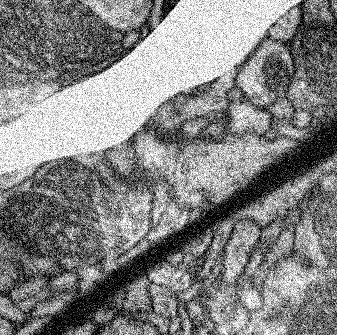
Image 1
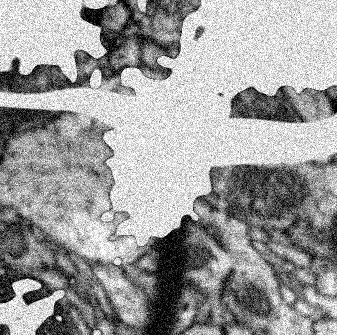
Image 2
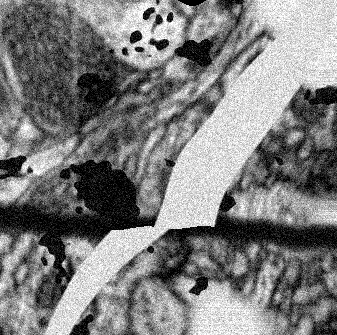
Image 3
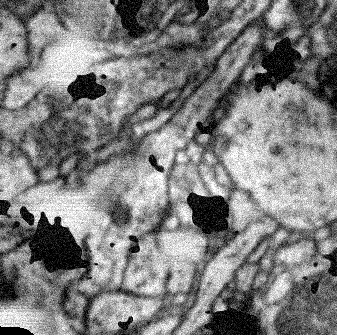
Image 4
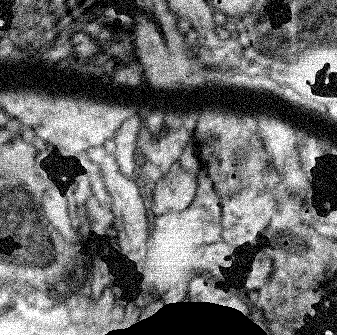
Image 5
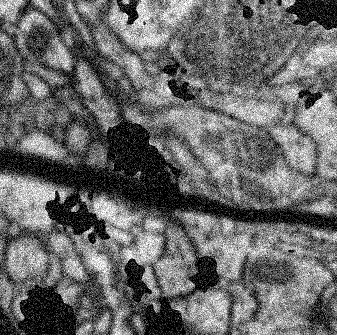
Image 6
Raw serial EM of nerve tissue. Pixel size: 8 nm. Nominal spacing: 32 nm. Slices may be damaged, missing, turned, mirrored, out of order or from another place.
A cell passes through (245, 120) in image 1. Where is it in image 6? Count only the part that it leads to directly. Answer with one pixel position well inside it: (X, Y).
(77, 137)

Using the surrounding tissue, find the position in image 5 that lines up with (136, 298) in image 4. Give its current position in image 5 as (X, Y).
(205, 249)

